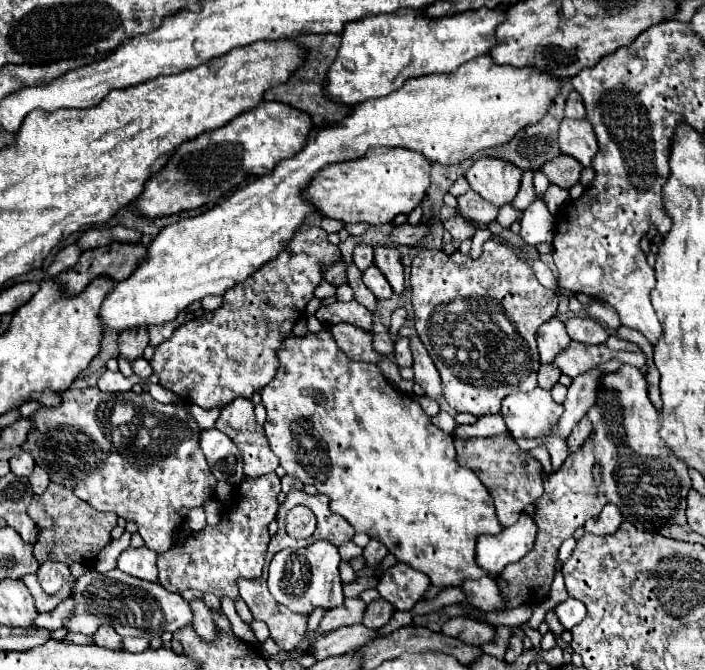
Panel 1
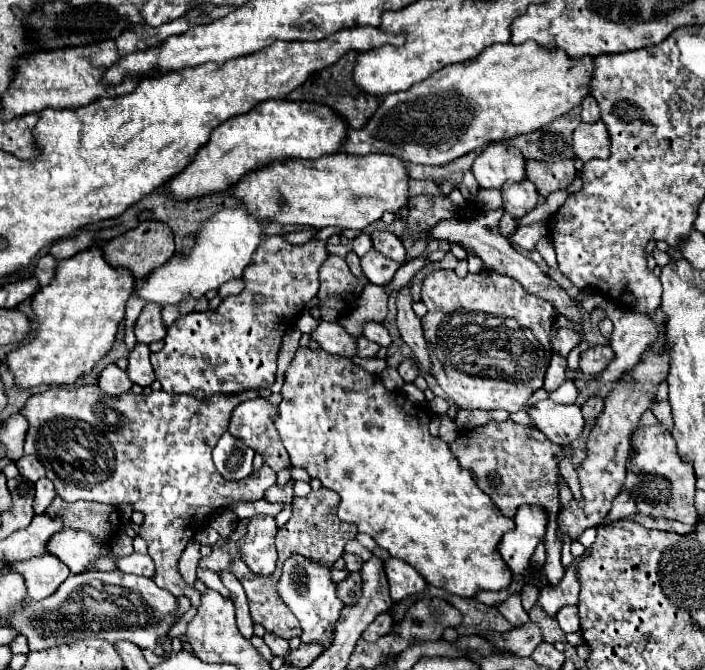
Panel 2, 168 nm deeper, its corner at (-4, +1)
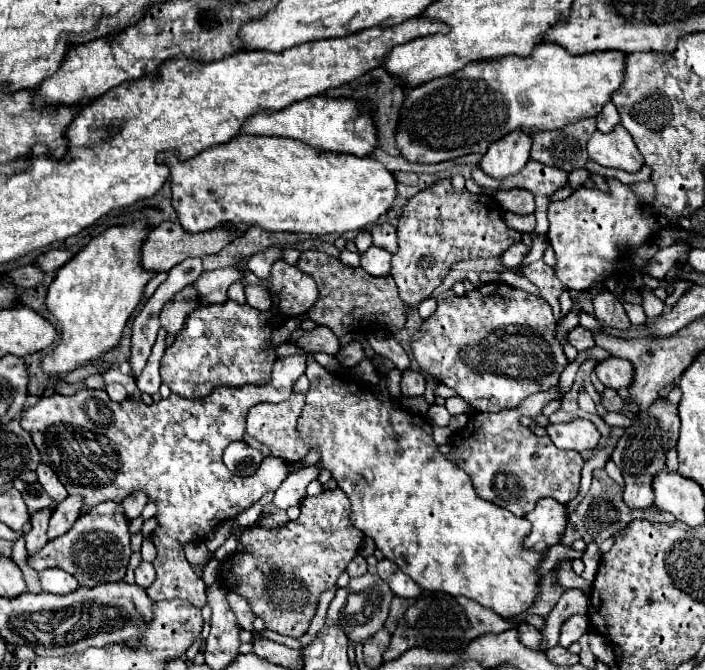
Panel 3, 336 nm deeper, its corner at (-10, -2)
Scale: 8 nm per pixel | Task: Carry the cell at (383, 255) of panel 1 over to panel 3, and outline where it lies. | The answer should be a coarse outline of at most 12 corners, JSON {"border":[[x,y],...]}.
{"border":[[385,222],[373,228],[373,244],[397,252],[395,226]]}

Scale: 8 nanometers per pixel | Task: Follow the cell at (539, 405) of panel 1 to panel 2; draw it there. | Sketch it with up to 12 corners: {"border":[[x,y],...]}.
{"border":[[539,401],[529,417],[557,445],[585,425],[581,407]]}

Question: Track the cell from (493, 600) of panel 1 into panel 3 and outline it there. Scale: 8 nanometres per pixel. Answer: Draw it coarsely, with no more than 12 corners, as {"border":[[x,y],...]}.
{"border":[[519,622],[519,640],[539,650],[539,630],[527,622]]}

